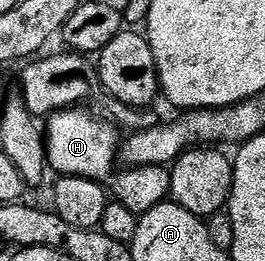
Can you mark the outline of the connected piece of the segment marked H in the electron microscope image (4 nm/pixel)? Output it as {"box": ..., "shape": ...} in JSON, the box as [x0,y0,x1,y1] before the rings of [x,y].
{"box":[45,108,121,180],"shape":[[[87,108],[54,111],[45,122],[45,155],[47,166],[55,169],[59,176],[68,178],[89,178],[104,180],[117,166],[117,151],[121,145],[120,135],[115,135],[116,127],[110,121],[102,122],[94,118]]]}

